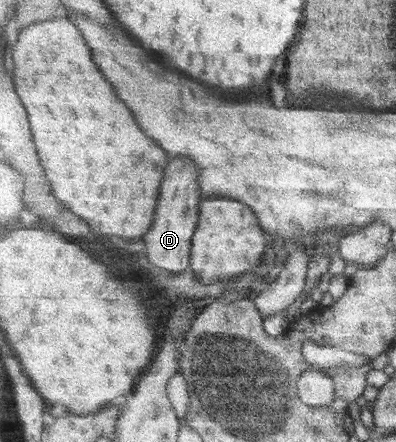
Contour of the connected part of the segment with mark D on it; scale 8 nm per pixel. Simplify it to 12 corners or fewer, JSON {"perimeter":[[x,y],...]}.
{"perimeter":[[173,159],[161,185],[148,261],[191,269],[200,220],[200,171]]}

